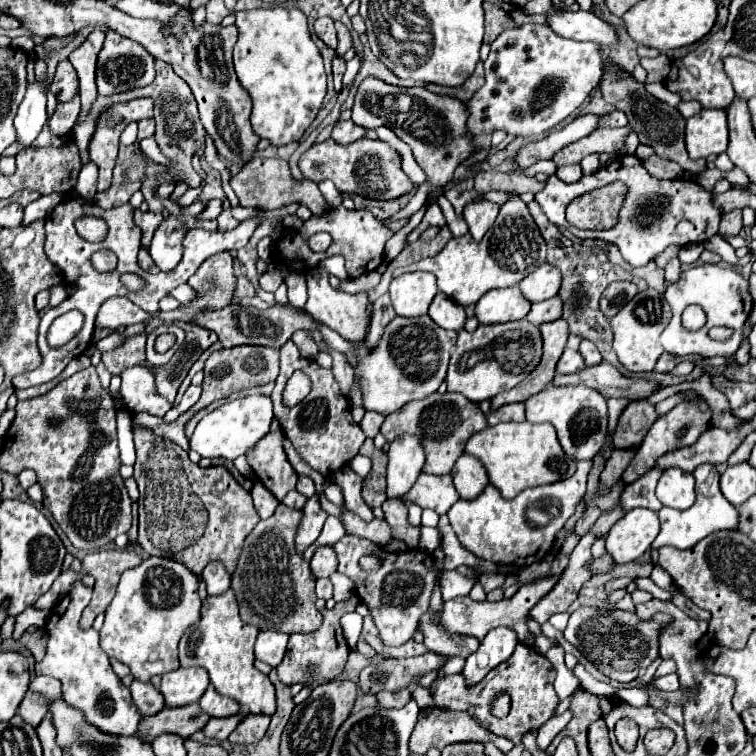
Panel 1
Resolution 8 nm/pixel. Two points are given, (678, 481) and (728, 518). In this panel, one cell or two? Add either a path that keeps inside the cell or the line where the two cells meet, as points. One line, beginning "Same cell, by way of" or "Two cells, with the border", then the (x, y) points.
Two cells, with the border (663, 507), (684, 511), (688, 510), (688, 508), (691, 508), (694, 505), (696, 499), (695, 478), (692, 473)

